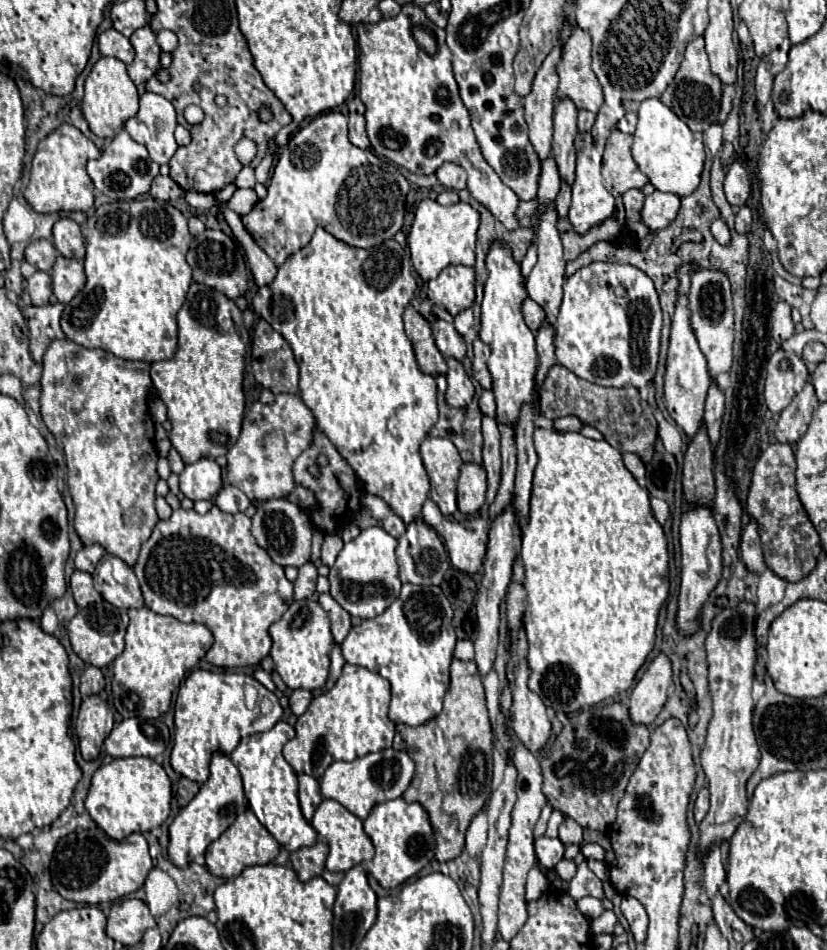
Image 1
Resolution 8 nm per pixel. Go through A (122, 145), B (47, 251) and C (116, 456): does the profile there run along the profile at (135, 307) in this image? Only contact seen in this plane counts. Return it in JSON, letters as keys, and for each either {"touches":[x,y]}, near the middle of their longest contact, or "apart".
{"A":{"touches":[128,199]},"B":"apart","C":{"touches":[106,350]}}

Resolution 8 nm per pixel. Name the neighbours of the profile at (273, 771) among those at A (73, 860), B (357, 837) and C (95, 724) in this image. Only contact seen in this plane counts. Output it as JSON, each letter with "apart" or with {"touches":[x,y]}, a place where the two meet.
{"A":"apart","B":{"touches":[314,830]},"C":"apart"}

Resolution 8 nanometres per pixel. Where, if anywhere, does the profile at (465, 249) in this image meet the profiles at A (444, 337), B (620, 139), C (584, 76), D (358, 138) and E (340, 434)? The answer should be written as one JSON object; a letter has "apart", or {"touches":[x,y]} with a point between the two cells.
{"A":"apart","B":"apart","C":"apart","D":"apart","E":{"touches":[410,257]}}

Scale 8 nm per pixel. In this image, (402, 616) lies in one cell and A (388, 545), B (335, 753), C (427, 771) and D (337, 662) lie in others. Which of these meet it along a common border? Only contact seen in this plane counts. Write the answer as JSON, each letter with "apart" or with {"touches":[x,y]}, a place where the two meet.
{"A":{"touches":[386,607]},"B":{"touches":[386,680]},"C":{"touches":[442,703]},"D":{"touches":[342,654]}}

